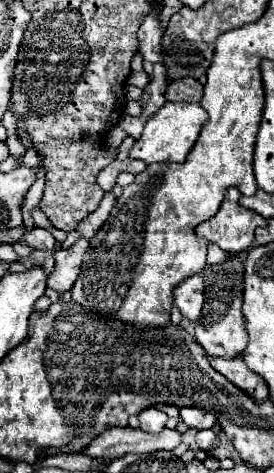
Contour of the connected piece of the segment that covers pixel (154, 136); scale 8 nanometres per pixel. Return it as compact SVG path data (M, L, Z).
M165 103L147 123L141 133L141 137L135 141L131 147L129 155L131 159L141 159L147 165L149 163L167 163L167 161L177 161L183 163L191 147L195 145L203 125L207 123L207 113L201 109L199 103Z

